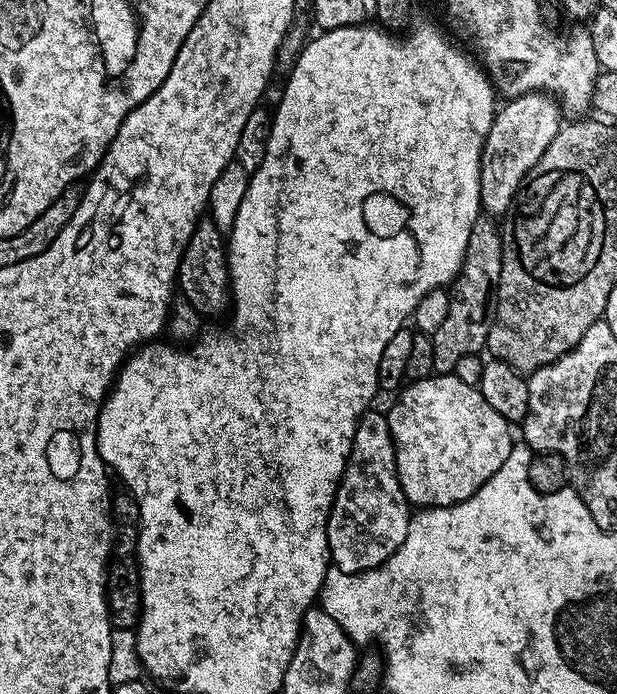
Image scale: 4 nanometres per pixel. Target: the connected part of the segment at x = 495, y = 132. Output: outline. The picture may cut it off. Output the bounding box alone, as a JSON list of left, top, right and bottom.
[480,92,562,218]

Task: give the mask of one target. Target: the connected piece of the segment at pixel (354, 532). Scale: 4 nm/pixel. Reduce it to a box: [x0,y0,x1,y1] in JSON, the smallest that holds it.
[328,410,410,572]

